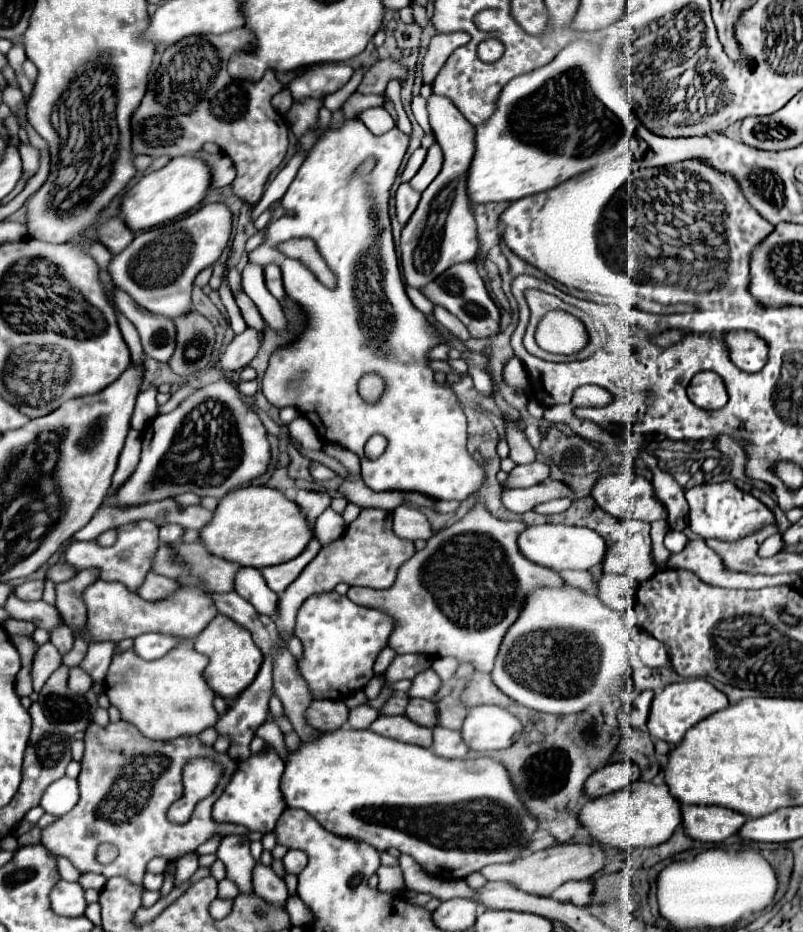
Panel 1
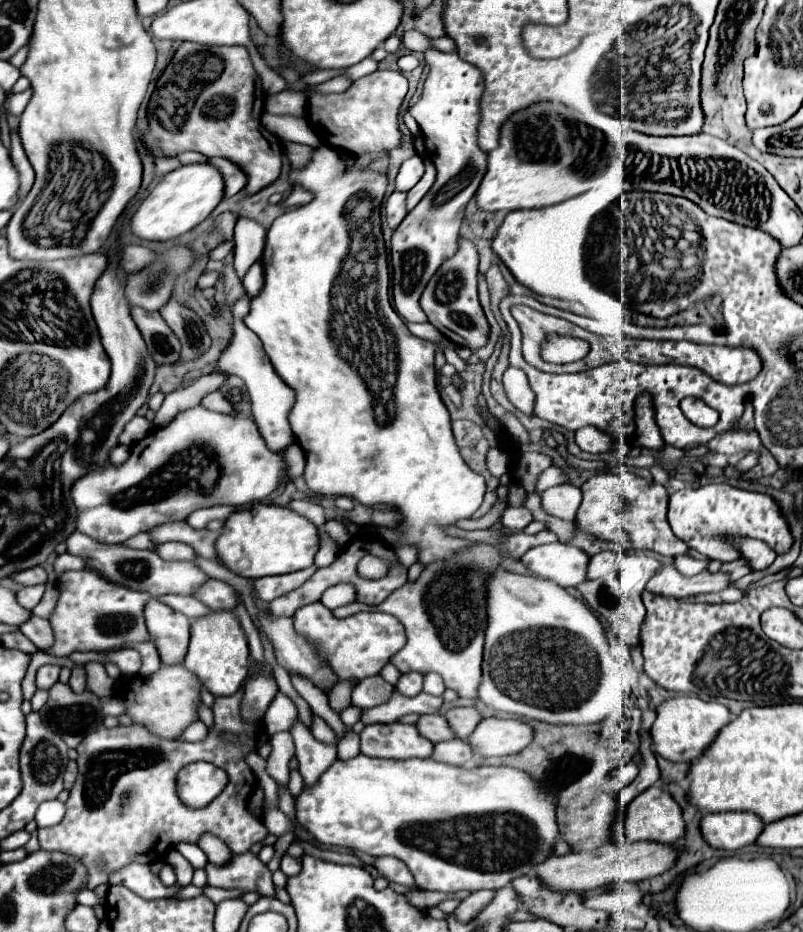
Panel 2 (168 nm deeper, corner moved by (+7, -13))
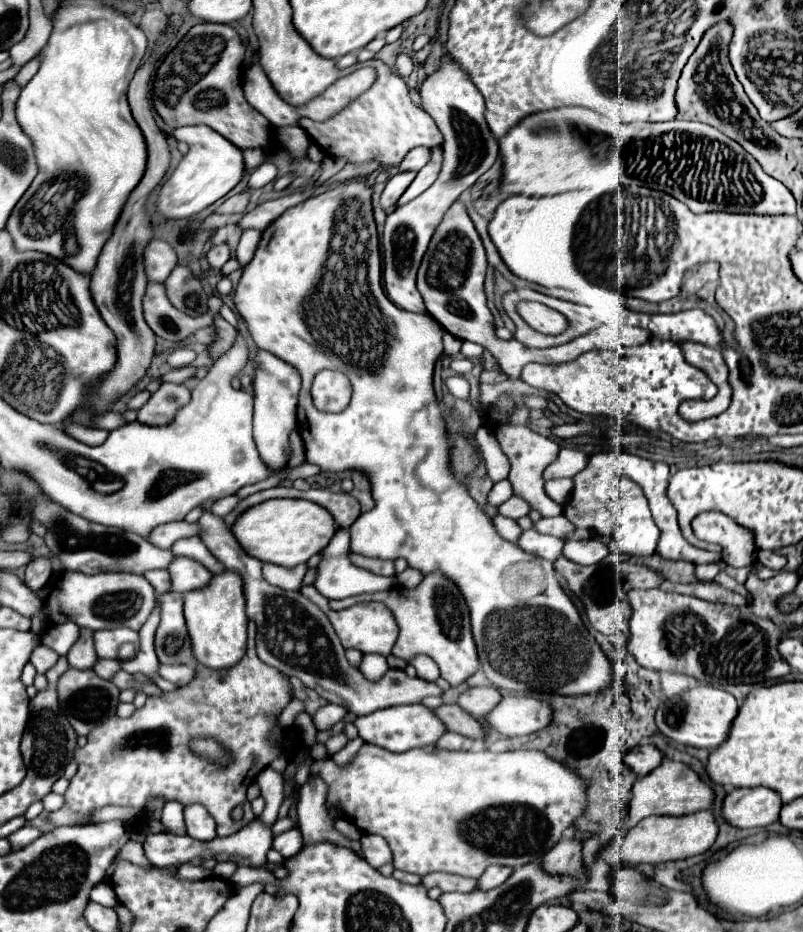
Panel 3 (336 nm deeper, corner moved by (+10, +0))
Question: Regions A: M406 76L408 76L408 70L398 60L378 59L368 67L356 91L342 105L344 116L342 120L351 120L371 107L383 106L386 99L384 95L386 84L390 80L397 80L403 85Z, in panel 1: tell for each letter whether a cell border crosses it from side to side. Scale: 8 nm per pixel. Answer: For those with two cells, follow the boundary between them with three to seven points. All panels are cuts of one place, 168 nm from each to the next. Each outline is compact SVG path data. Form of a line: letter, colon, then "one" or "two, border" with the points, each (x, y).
A: two, border (355, 92), (363, 94), (375, 93), (384, 96)

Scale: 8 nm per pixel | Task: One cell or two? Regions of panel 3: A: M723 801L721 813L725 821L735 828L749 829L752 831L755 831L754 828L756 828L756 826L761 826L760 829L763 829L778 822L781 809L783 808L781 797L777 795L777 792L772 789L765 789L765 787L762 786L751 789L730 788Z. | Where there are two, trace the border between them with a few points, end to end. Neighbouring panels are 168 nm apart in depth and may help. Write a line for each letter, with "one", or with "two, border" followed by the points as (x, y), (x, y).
A: one

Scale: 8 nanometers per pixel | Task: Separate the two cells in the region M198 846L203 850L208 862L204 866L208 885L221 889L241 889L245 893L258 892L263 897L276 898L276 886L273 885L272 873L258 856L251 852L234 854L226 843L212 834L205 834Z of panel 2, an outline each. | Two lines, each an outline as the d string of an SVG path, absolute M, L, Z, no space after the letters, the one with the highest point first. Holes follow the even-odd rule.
M205 834L199 840L198 846L203 850L208 862L214 866L227 865L234 859L234 853L226 843L212 834Z
M251 852L234 854L234 859L227 865L214 866L207 862L204 866L208 885L221 889L241 889L245 893L258 892L263 897L276 898L276 886L273 885L272 873L258 856Z

